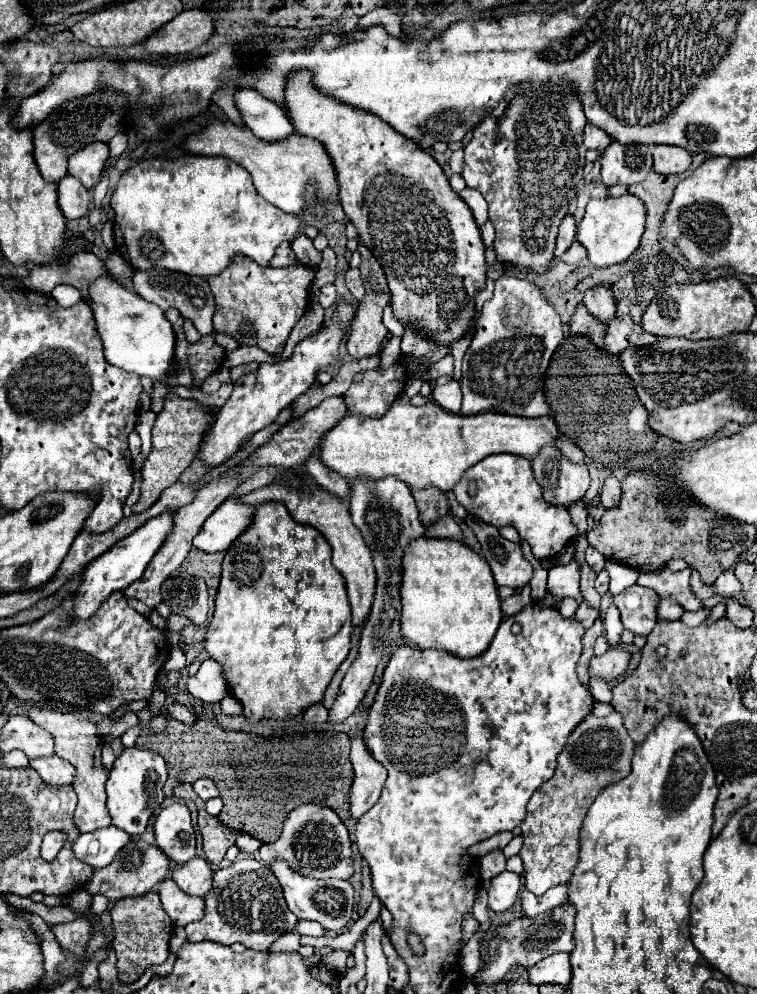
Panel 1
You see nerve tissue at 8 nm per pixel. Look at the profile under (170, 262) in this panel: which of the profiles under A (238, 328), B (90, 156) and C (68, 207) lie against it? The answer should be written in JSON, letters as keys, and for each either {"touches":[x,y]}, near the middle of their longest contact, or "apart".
{"A":{"touches":[233,259]},"B":"apart","C":"apart"}

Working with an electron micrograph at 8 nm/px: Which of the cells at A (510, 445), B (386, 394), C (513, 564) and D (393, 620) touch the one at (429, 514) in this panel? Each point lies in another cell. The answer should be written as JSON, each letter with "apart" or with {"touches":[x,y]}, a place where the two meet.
{"A":{"touches":[429,486]},"B":"apart","C":"apart","D":{"touches":[416,506]}}

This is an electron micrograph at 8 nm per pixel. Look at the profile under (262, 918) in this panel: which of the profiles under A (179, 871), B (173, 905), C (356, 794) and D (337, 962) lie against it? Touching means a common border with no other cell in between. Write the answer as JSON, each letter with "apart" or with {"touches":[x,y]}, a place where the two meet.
{"A":{"touches":[211,885]},"B":{"touches":[202,914]},"C":"apart","D":"apart"}

